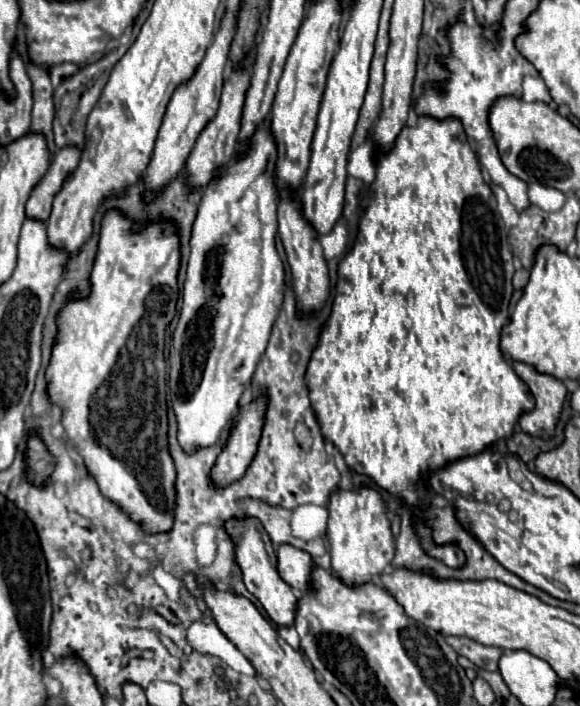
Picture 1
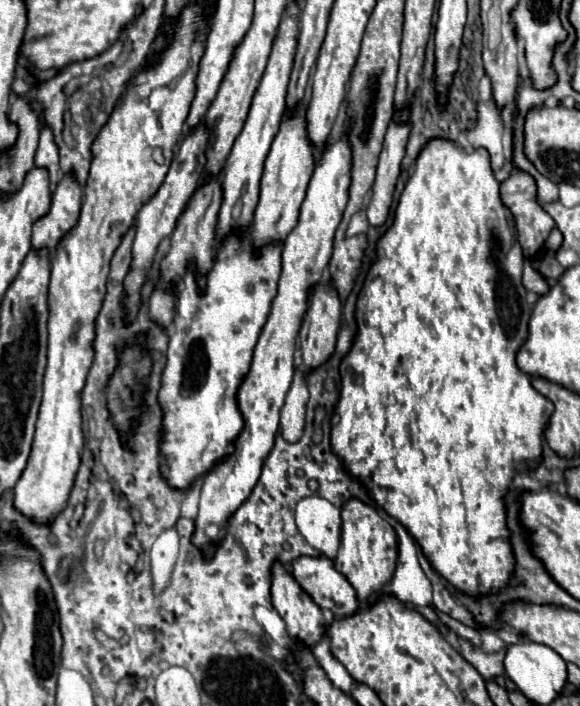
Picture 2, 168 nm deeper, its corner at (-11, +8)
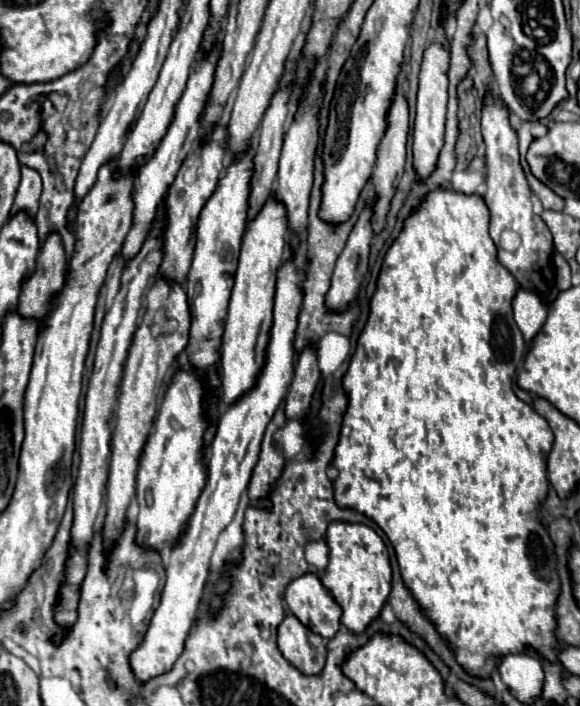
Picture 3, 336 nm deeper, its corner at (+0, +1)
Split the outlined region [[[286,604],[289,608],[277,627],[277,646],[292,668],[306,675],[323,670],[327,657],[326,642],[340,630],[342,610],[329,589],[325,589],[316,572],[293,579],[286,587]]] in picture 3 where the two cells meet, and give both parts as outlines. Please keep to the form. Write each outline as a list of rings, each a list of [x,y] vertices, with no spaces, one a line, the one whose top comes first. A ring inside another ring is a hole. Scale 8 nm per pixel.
[[[316,572],[293,579],[286,587],[288,612],[303,625],[330,640],[340,630],[342,610],[329,589],[325,589]]]
[[[286,612],[277,627],[277,646],[292,668],[306,675],[323,670],[327,657],[326,639]]]

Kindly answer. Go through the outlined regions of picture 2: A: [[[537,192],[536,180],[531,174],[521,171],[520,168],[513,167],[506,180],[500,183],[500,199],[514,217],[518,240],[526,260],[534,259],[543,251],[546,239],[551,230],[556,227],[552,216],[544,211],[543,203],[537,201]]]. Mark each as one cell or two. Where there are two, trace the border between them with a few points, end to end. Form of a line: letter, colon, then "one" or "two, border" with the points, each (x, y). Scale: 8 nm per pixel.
A: one

